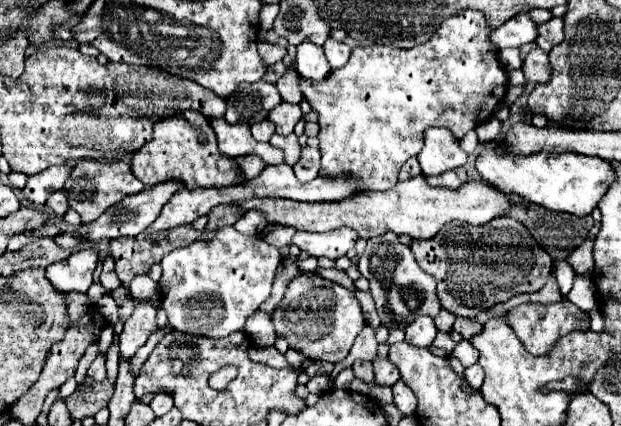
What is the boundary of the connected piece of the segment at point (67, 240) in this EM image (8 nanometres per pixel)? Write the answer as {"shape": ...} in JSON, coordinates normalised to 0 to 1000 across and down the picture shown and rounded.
{"shape":[[[275,423],[275,427],[262,427],[262,432],[253,432],[253,437],[246,437],[246,441],[233,441],[230,451],[224,451],[224,455],[214,455],[214,460],[205,460],[205,465],[198,465],[192,479],[185,479],[185,484],[179,484],[172,498],[166,498],[153,521],[147,521],[147,526],[130,526],[114,554],[89,554],[85,563],[98,577],[98,582],[105,582],[105,587],[114,587],[114,582],[121,582],[121,573],[127,568],[127,563],[147,563],[147,568],[153,568],[156,577],[159,577],[159,601],[163,601],[163,610],[172,601],[172,573],[176,573],[176,563],[185,563],[185,559],[192,559],[192,554],[221,554],[224,545],[230,545],[253,507],[256,507],[256,498],[259,498],[259,488],[266,484],[266,474],[275,465],[275,455],[279,451],[285,451],[288,441],[295,441],[295,432],[291,427],[285,427],[285,423]]]}

